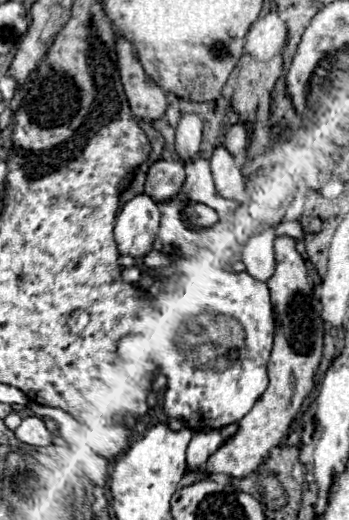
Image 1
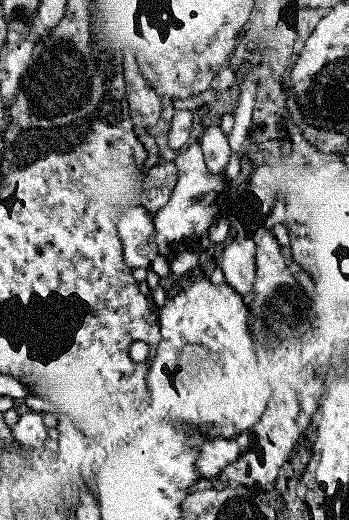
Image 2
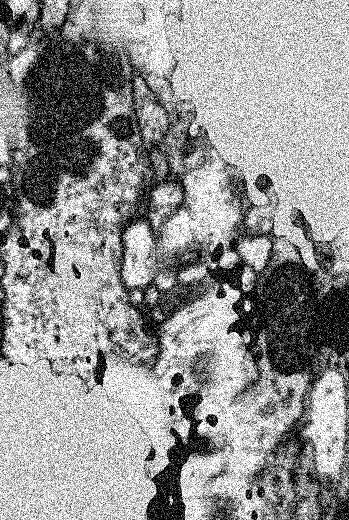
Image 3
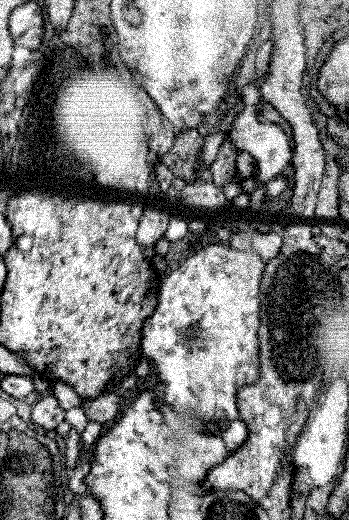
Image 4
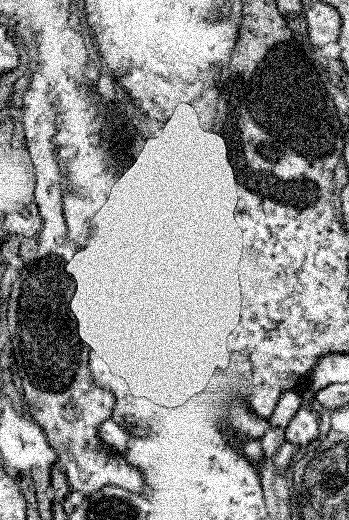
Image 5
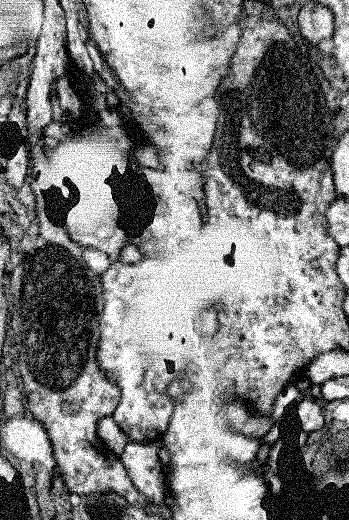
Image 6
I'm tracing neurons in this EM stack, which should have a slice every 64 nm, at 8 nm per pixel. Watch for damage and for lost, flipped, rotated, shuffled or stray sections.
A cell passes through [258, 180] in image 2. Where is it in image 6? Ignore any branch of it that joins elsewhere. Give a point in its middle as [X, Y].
[95, 229]

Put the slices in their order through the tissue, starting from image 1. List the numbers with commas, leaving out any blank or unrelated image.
1, 2, 3, 4, 5, 6

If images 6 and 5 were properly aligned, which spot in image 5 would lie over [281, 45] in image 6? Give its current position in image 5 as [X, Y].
[284, 46]

